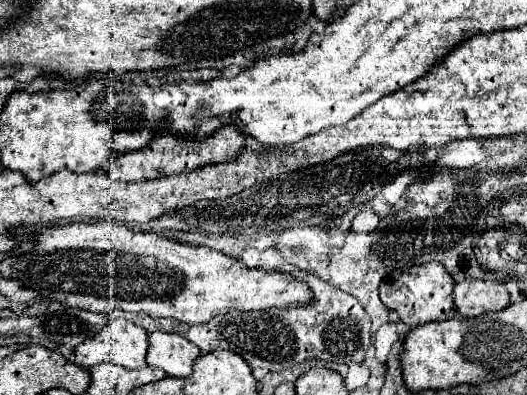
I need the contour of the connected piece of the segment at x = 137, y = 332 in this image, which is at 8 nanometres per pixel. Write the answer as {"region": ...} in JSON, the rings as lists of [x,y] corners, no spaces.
{"region":[[[114,319],[100,335],[84,341],[74,351],[74,363],[90,369],[96,363],[110,361],[126,369],[146,367],[148,333],[144,327],[124,319]]]}

